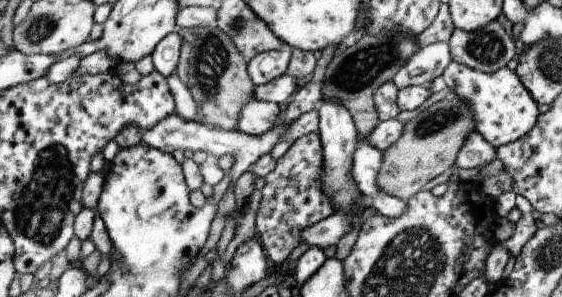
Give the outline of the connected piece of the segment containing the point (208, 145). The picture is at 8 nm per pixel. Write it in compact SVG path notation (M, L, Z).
M173 112L165 119L159 120L155 127L150 127L148 130L143 131L142 139L148 146L159 148L164 152L172 153L175 149L189 149L189 151L206 151L212 153L217 157L227 155L230 153L235 157L235 164L230 169L231 182L236 183L239 176L251 169L252 165L265 154L269 154L279 141L280 135L288 128L284 124L274 128L272 131L267 131L260 136L250 136L249 134L235 130L223 130L217 127L211 127L201 123L197 120L183 119L177 112Z

